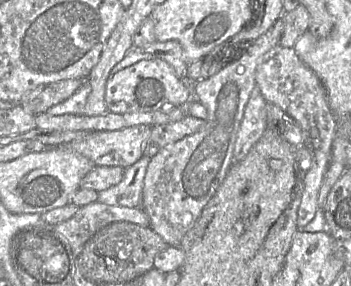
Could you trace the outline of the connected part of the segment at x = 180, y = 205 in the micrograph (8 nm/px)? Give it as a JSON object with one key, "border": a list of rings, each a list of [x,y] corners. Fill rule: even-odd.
{"border":[[[279,18],[259,38],[252,42],[245,42],[249,45],[237,46],[235,56],[220,71],[207,79],[198,80],[194,86],[194,98],[200,101],[207,110],[205,127],[165,146],[151,158],[144,177],[141,208],[148,215],[152,230],[169,246],[180,247],[183,237],[194,226],[203,208],[226,177],[232,165],[234,144],[244,110],[252,89],[256,86],[255,71],[257,64],[266,52],[279,44],[283,29],[283,20]]]}

